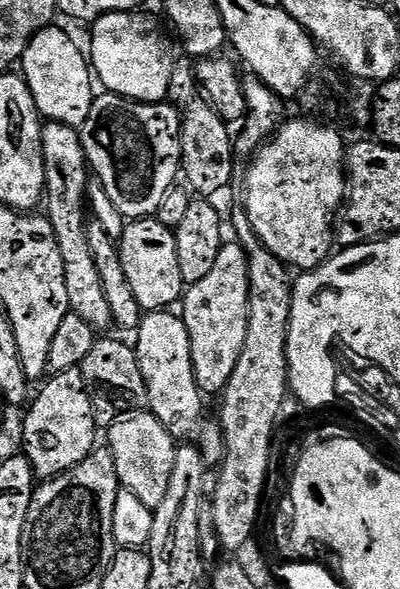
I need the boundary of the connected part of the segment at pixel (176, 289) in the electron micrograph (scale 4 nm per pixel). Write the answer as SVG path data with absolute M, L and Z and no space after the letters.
M143 218L141 220L131 220L129 223L125 225L123 230L123 234L116 240L116 245L118 249L118 258L120 260L120 266L124 274L126 275L126 281L128 282L128 286L132 286L132 294L136 294L136 302L143 310L147 313L152 312L161 312L163 310L169 309L174 304L177 305L179 301L181 301L184 295L184 285L182 279L180 278L180 264L178 259L176 258L176 238L174 237L174 229L173 228L165 228L163 224L157 218Z

